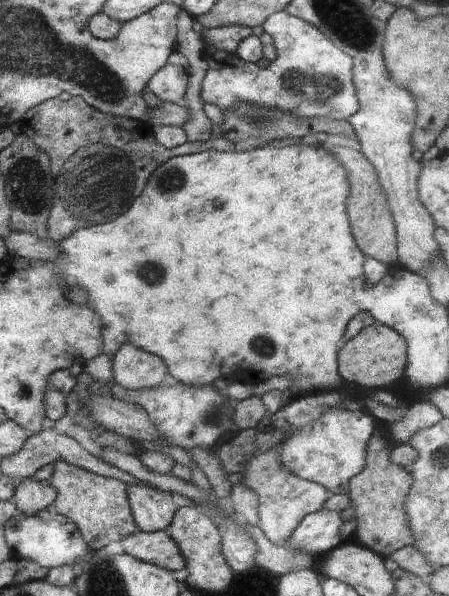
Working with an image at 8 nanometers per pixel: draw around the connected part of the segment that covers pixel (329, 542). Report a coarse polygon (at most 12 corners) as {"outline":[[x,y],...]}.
{"outline":[[339,511],[302,518],[287,545],[326,554],[344,541]]}

